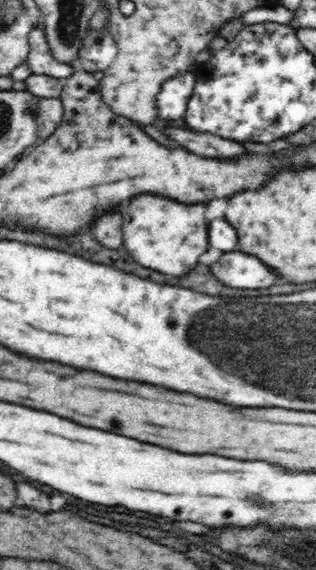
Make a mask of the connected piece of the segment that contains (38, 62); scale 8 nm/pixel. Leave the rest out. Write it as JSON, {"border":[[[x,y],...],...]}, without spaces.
{"border":[[[35,27],[28,37],[30,49],[26,64],[31,68],[32,74],[44,74],[60,80],[73,74],[75,67],[61,63],[51,55],[51,49],[41,28]]]}

